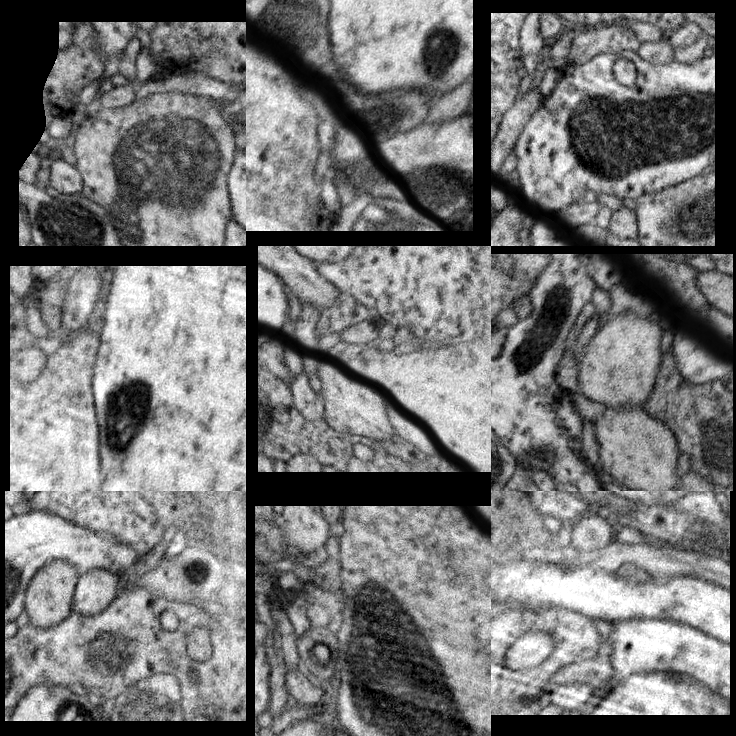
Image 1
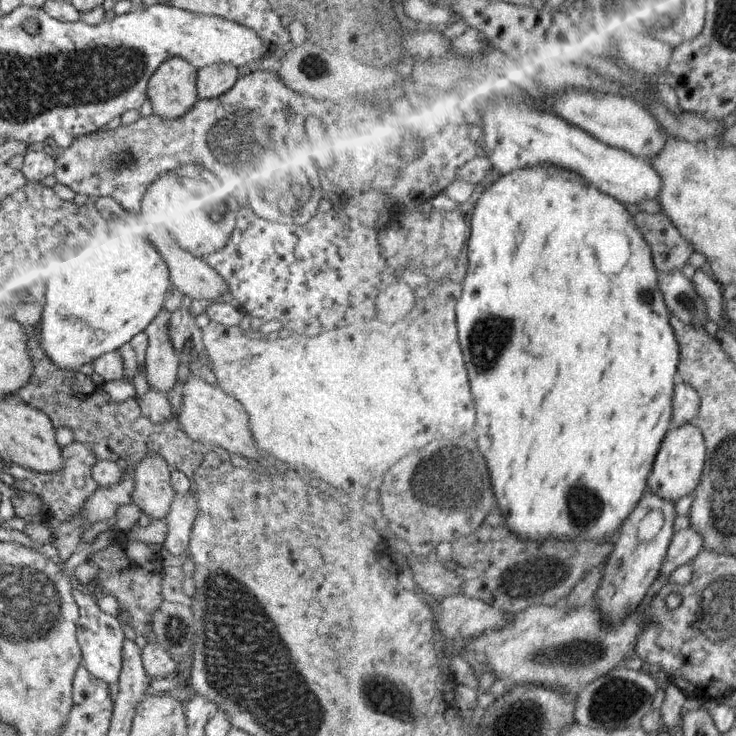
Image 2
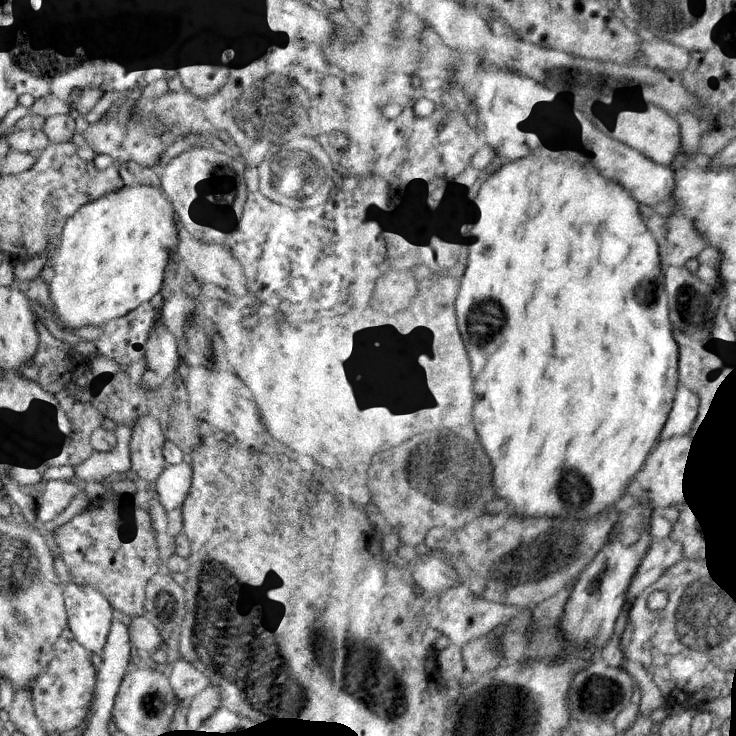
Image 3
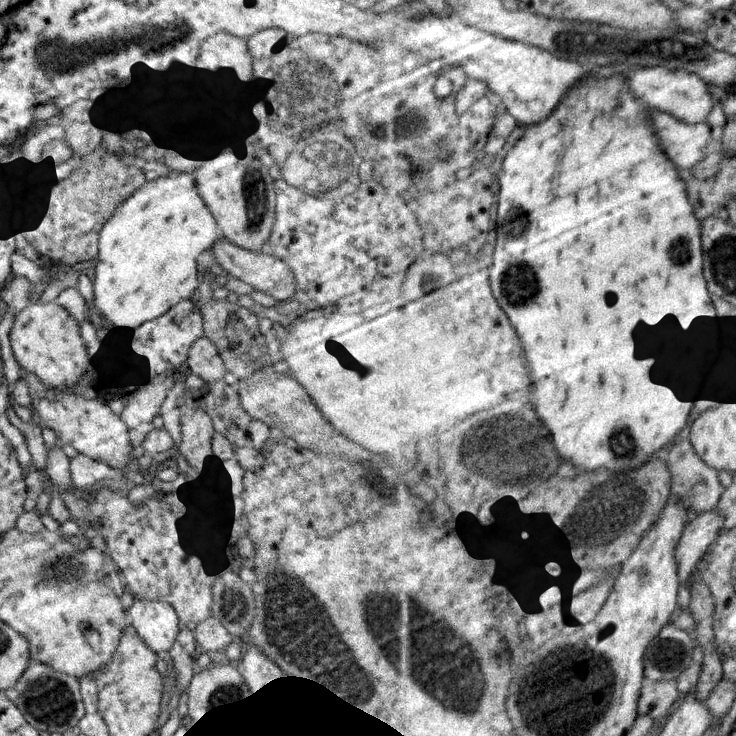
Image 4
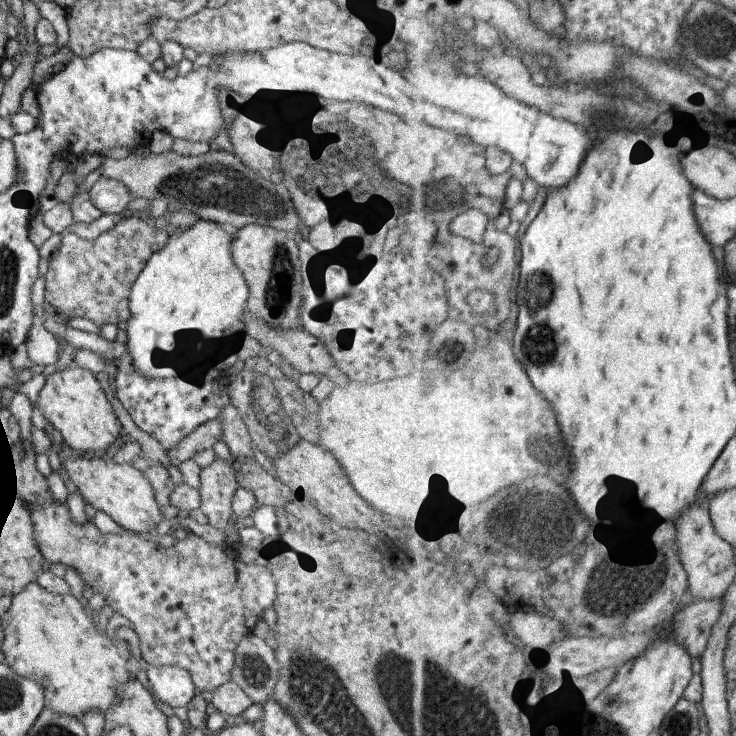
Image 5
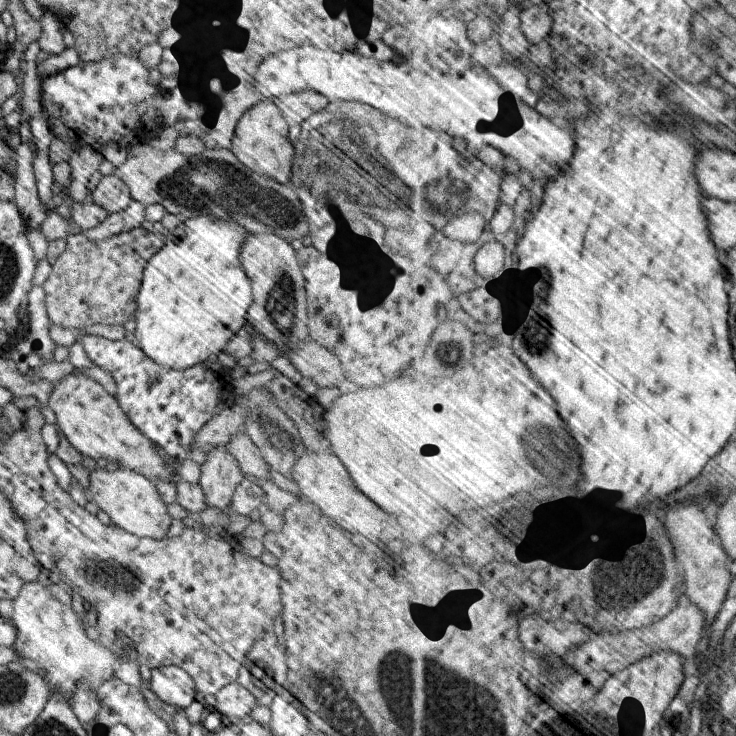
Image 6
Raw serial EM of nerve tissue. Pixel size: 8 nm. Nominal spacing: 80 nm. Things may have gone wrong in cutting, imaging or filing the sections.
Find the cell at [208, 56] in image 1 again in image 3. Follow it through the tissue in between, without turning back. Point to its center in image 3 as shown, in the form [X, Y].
[85, 417]

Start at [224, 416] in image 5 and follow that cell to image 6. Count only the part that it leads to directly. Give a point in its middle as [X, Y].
[249, 458]

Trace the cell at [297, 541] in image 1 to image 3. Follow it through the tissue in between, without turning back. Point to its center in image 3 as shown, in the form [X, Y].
[147, 440]

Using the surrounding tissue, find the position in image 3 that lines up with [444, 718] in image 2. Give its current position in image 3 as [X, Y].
[424, 705]

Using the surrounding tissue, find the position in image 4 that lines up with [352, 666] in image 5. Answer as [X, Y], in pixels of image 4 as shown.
[338, 601]

